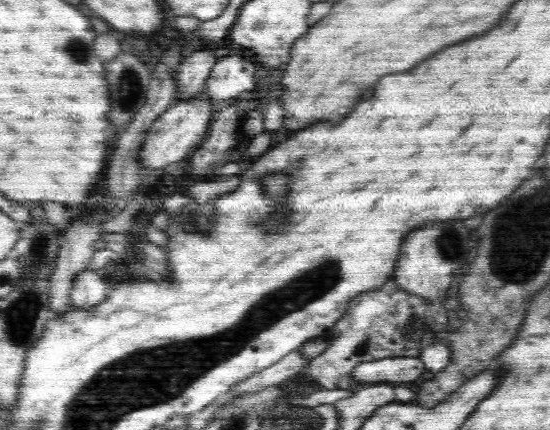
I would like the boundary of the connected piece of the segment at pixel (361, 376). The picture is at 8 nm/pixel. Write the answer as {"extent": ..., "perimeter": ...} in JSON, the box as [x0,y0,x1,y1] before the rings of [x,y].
{"extent":[350,357,426,386],"perimeter":[[[391,357],[362,362],[350,374],[359,386],[383,382],[411,382],[426,370],[420,357]]]}

